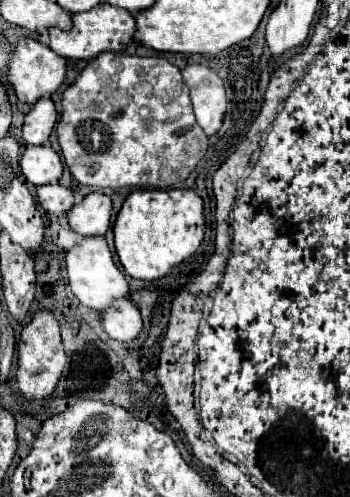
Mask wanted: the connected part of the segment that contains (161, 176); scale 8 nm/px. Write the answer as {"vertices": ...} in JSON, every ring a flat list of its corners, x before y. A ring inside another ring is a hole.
{"vertices":[[105,52,99,54,97,58,93,58,85,70,79,74,79,78,73,82,73,86,69,86,63,94,63,112,61,112,61,120,57,124,57,136,59,136,59,146,65,158,65,164,69,166,73,178,85,186,91,186,95,190,101,188,173,188,181,182,185,182,189,178,189,174,193,172,193,168,199,164,199,160,205,156,207,152,207,136,201,130,201,126,197,124,193,110,191,110,191,98,189,98,189,88,183,82,181,70,173,64,169,64,165,58,141,58,141,56,127,56,121,52]]}

